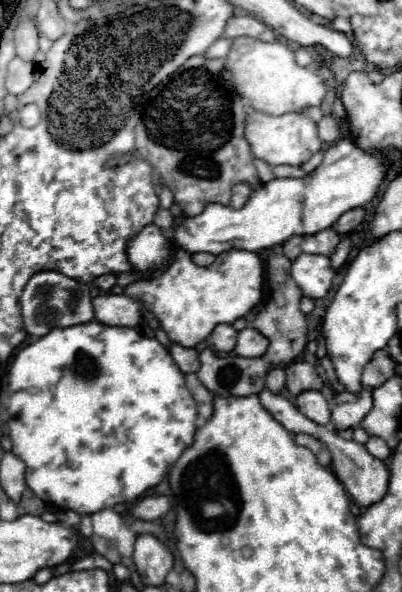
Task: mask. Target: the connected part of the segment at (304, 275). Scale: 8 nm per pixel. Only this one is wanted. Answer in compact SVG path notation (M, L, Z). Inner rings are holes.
M300 254L292 260L292 276L300 286L302 294L316 300L324 298L332 286L334 270L330 268L330 260L318 254Z

